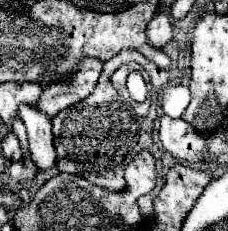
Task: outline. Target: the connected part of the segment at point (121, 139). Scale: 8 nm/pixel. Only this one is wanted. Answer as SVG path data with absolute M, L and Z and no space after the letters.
M130 49L122 50L105 62L100 81L94 87L94 91L84 101L60 111L60 115L52 119L54 145L58 153L56 167L60 171L80 175L108 191L122 191L126 187L124 169L140 151L148 149L158 159L158 149L152 141L156 109L152 107L148 117L138 117L134 113L128 113L124 107L112 107L112 101L118 101L118 93L110 83L110 76L121 65L136 62L136 54L141 53Z

